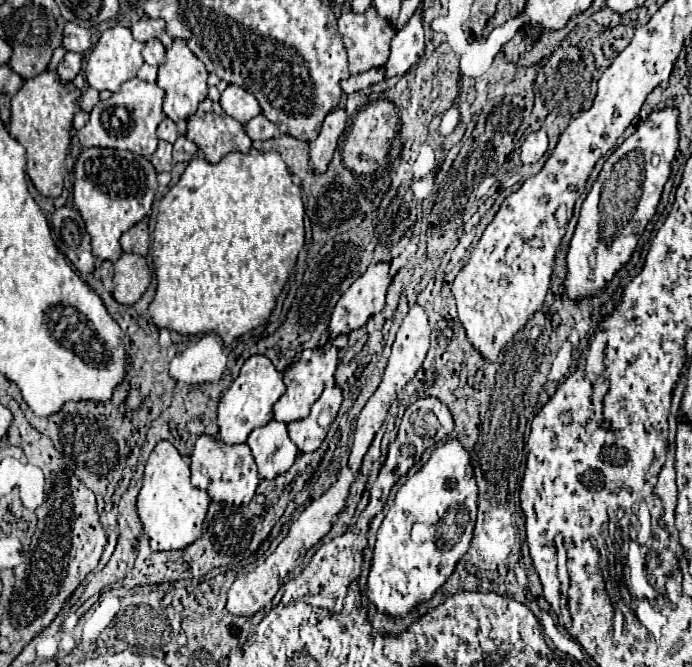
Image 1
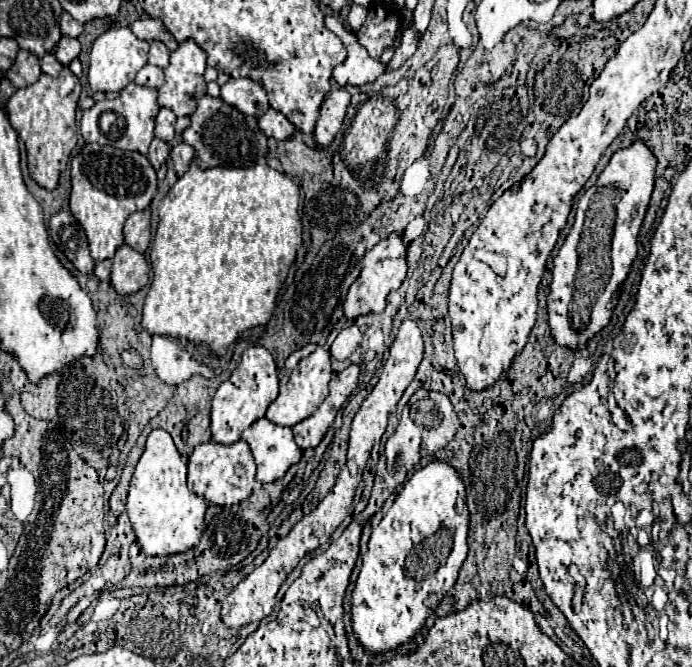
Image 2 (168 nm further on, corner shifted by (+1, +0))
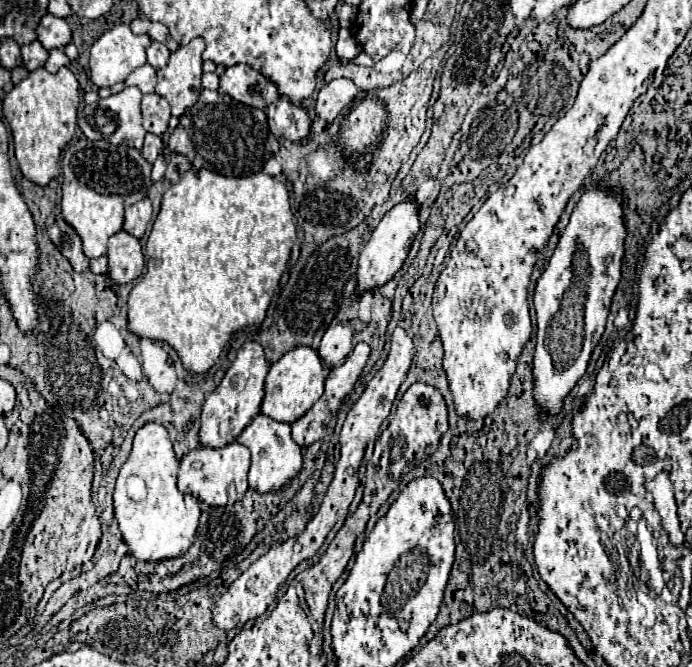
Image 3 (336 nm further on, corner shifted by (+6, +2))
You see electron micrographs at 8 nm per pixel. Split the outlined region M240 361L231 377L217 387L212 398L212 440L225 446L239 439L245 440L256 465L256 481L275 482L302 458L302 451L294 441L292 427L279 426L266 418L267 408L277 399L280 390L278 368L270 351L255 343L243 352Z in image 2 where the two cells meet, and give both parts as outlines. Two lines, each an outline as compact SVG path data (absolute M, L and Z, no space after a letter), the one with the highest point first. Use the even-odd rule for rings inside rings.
M253 343L243 352L240 361L231 377L217 387L212 398L212 440L225 446L237 442L246 428L256 420L266 417L269 404L277 399L280 390L278 368L269 350Z
M266 417L246 428L241 439L249 444L256 465L256 481L260 483L280 480L302 458L292 427L279 426Z

